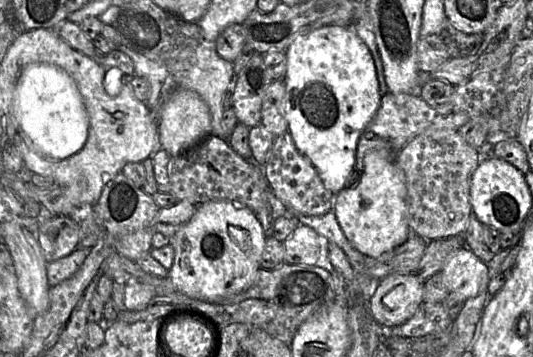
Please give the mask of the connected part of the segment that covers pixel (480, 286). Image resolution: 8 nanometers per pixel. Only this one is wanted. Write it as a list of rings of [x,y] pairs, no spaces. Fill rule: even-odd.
[[[468,247],[458,250],[440,273],[448,291],[460,294],[464,300],[487,291],[490,279],[488,264]]]

